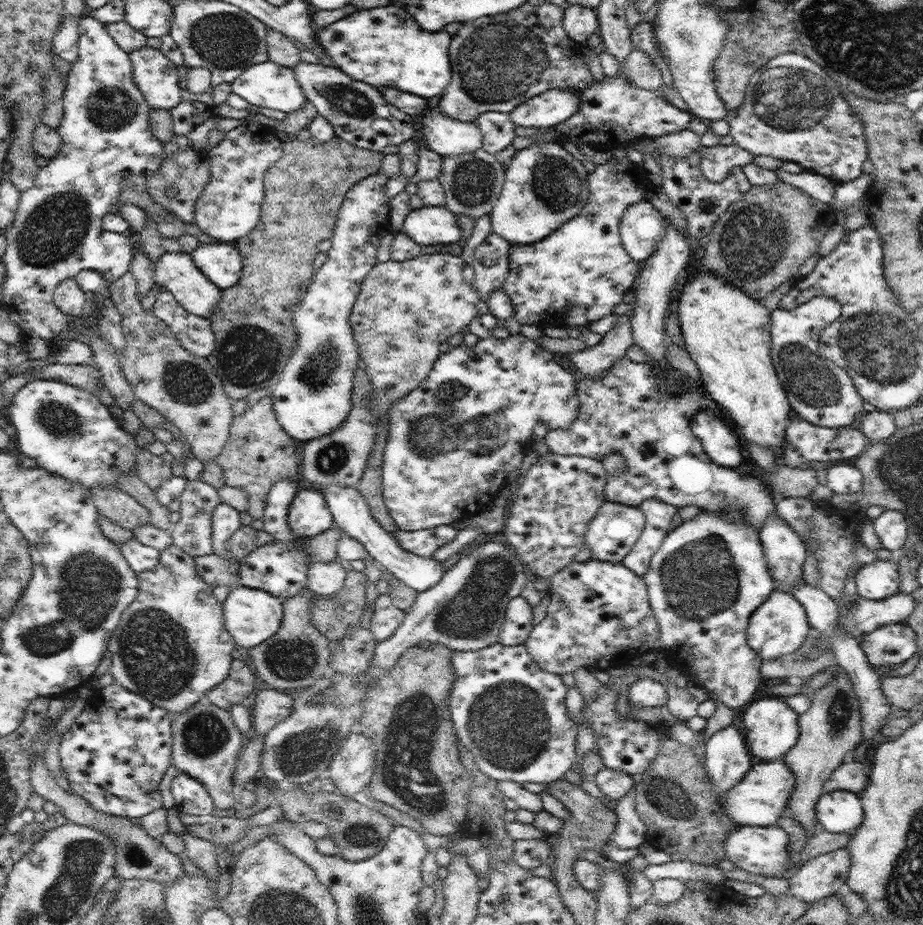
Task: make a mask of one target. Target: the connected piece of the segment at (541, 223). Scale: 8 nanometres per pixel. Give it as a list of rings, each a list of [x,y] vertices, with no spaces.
[[[554,141],[530,143],[528,148],[519,150],[505,169],[504,186],[490,214],[492,232],[508,240],[511,245],[528,245],[547,238],[553,230],[578,215],[590,196],[589,172],[582,161],[576,159],[563,144]]]

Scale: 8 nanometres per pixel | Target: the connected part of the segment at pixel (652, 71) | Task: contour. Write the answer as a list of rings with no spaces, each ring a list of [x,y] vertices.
[[[632,48],[632,52],[624,60],[624,65],[630,73],[628,77],[632,79],[635,86],[644,88],[644,90],[658,91],[664,85],[661,70],[656,67],[652,58],[641,49]]]

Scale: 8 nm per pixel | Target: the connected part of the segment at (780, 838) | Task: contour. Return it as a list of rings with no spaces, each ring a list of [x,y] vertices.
[[[777,824],[770,826],[740,825],[738,829],[728,833],[724,843],[725,858],[732,861],[735,866],[752,874],[780,878],[789,875],[788,860],[790,852],[787,850],[788,834]]]

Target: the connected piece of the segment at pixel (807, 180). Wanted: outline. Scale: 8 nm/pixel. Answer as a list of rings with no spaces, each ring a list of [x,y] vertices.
[[[780,167],[776,169],[775,172],[782,181],[804,189],[806,193],[816,198],[816,200],[820,200],[820,202],[829,205],[834,203],[835,188],[837,187],[837,184],[827,176],[822,176],[821,174],[808,170],[792,174],[780,169]]]

